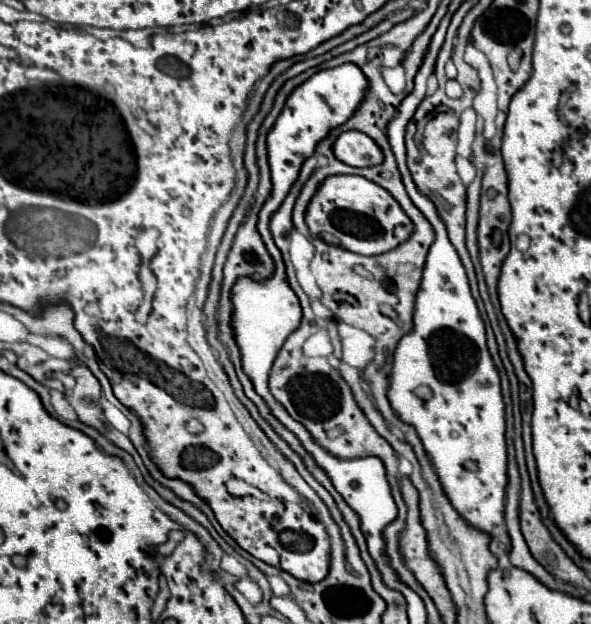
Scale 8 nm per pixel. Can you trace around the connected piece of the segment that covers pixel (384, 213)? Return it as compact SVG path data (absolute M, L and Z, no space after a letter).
M359 175L327 177L307 209L307 225L313 235L331 239L359 255L381 255L399 247L413 233L413 221L401 211L395 197L381 185Z

